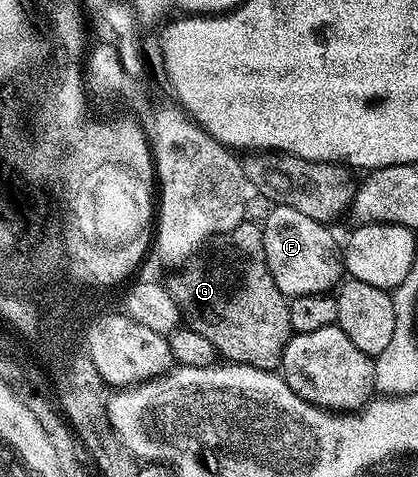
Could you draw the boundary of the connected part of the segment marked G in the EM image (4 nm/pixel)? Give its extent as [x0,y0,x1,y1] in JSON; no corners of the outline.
[168,222,292,372]

